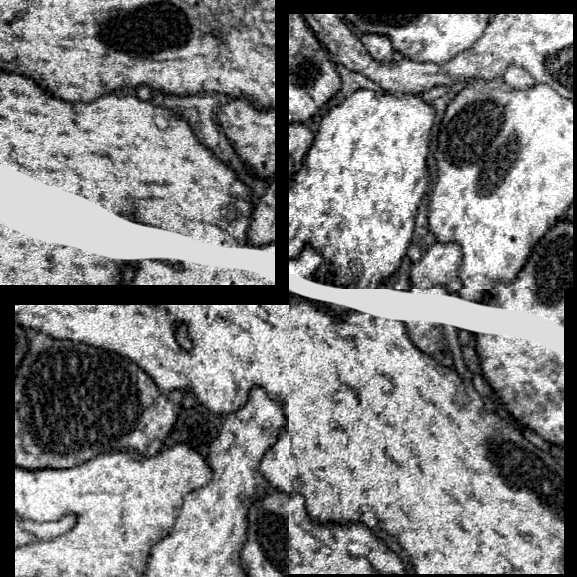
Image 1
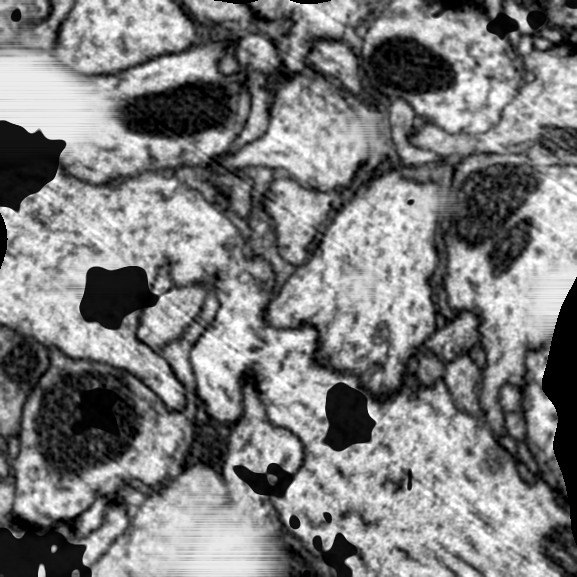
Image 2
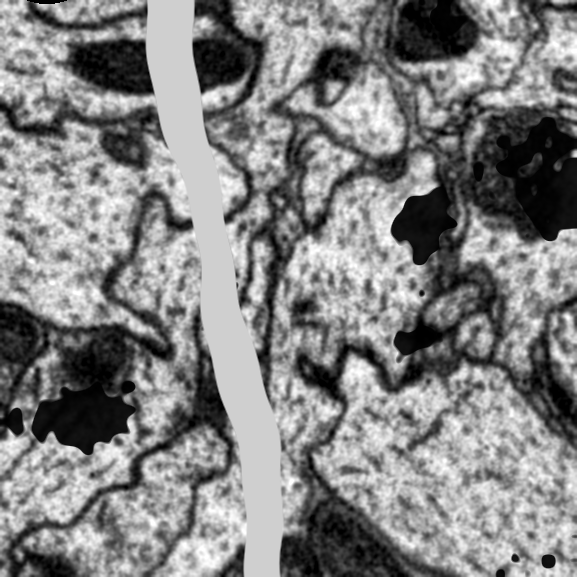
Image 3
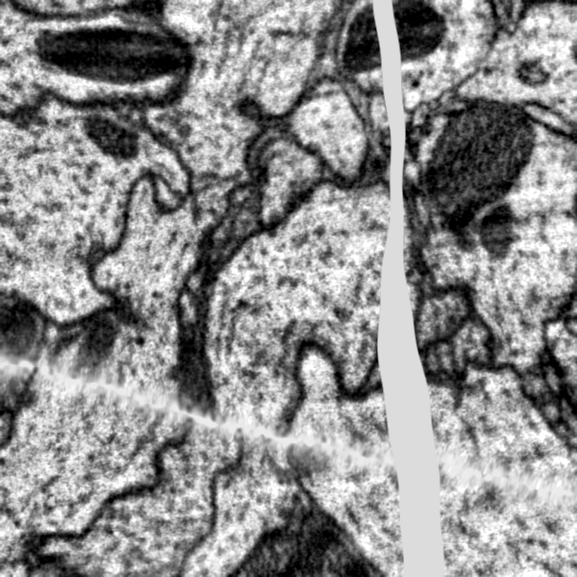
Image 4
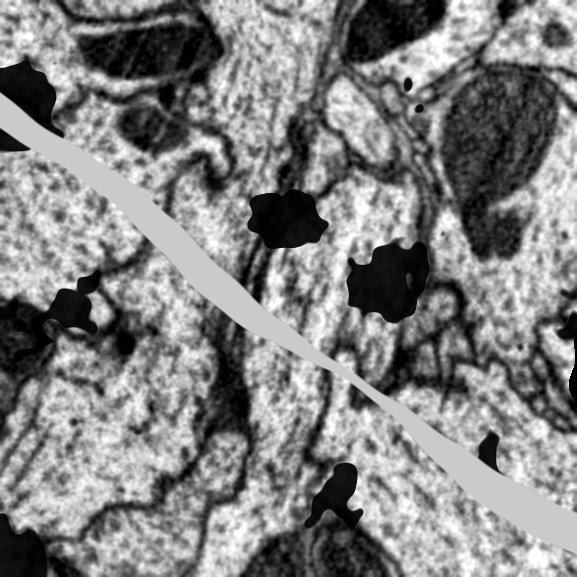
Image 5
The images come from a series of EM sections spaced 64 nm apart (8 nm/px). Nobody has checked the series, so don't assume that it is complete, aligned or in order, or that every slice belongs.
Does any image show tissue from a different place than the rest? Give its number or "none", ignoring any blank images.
none

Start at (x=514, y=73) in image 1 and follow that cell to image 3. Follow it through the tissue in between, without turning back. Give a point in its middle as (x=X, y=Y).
(x=569, y=113)

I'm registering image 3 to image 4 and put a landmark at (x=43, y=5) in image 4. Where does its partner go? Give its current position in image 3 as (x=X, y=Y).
(x=61, y=18)

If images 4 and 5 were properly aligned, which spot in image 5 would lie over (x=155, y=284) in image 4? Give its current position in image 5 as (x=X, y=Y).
(x=184, y=307)

